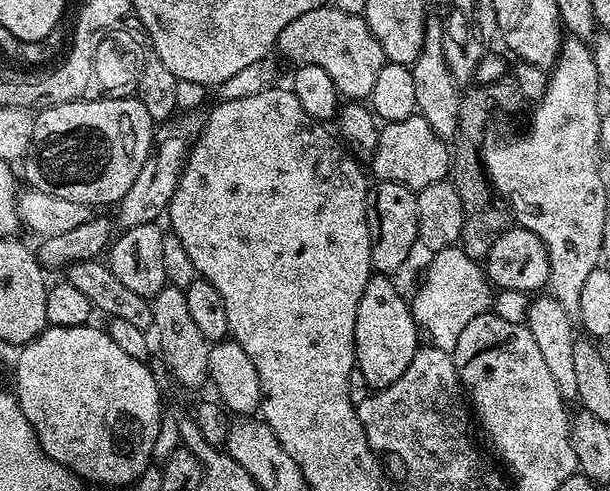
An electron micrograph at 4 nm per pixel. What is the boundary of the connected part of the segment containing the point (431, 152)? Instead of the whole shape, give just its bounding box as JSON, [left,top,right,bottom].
[369,116,451,190]

